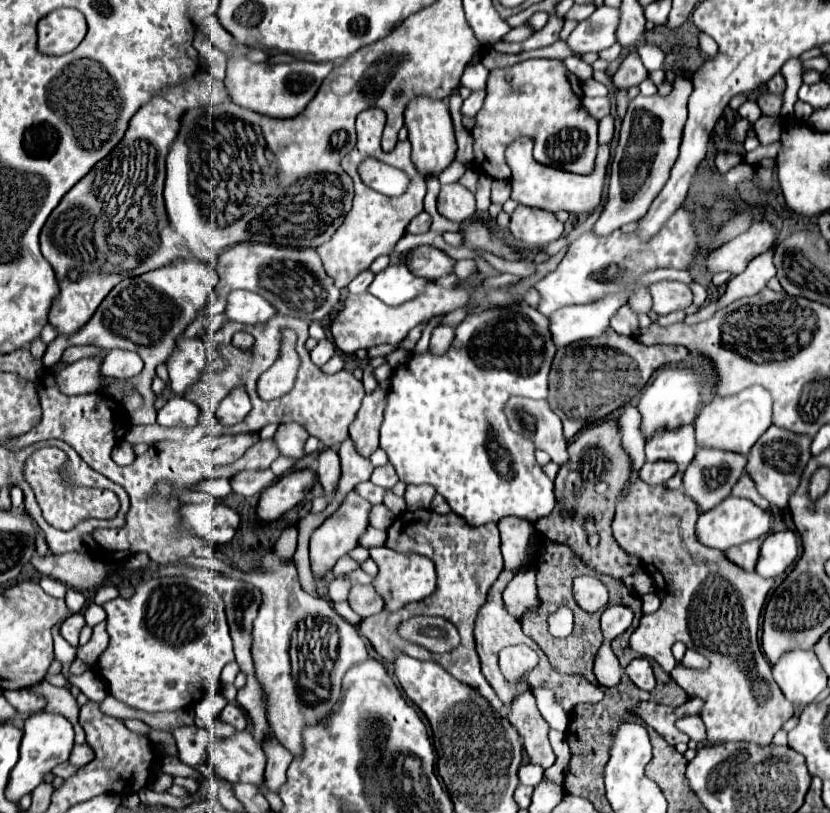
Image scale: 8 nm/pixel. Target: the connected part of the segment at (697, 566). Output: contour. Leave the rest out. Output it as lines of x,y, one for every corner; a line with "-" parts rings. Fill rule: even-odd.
636,479
628,495
616,507
640,507
648,509
648,523
634,527
634,547
632,553
642,559
646,571
650,573
656,595
660,597
660,609
656,613
643,615
638,629
632,633
629,647
638,655
650,657
660,663
664,671
672,671
674,657
672,645
682,641
688,649
702,653
708,661
708,669
700,669
696,673
686,675
688,681
688,695
704,699
704,707
700,717
708,729
710,743
726,743
726,741
754,741
756,745
770,745
774,733
794,715
794,707
790,701
784,699
782,691
778,689
776,681
772,679
772,669
758,645
758,619
762,605
766,601
768,591
774,587
774,579
758,577
758,573
746,573
738,569
732,561
726,561
726,555
720,549
710,549
696,539
696,519
698,519
698,505
686,497
684,491
668,489
666,485
646,485
642,479

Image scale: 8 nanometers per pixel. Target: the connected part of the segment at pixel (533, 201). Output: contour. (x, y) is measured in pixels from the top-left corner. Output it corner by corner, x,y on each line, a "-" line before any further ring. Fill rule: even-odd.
518,137
512,141
506,149
506,163
512,169
510,185
512,185
512,199
520,205
534,207
534,209
546,209
546,211
572,211
572,213
592,213
594,207
602,201
602,189
604,189
604,177
606,167
610,159
610,147
602,145
598,147
596,167
588,175
576,175
570,171
562,171
556,167
546,167
532,157
532,137

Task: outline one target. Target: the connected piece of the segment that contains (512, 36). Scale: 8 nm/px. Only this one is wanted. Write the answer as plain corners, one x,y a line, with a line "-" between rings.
523,25
512,28
503,40
507,42
521,42
529,38
532,34
533,30
528,25

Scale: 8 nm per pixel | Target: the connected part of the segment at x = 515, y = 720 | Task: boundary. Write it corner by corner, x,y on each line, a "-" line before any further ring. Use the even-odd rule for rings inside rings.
522,691
514,697
510,711
508,711
508,721
518,729
518,735
522,737
524,747
530,755
530,761
534,765
548,769
556,759
548,743
550,727
538,713
534,695
530,691

